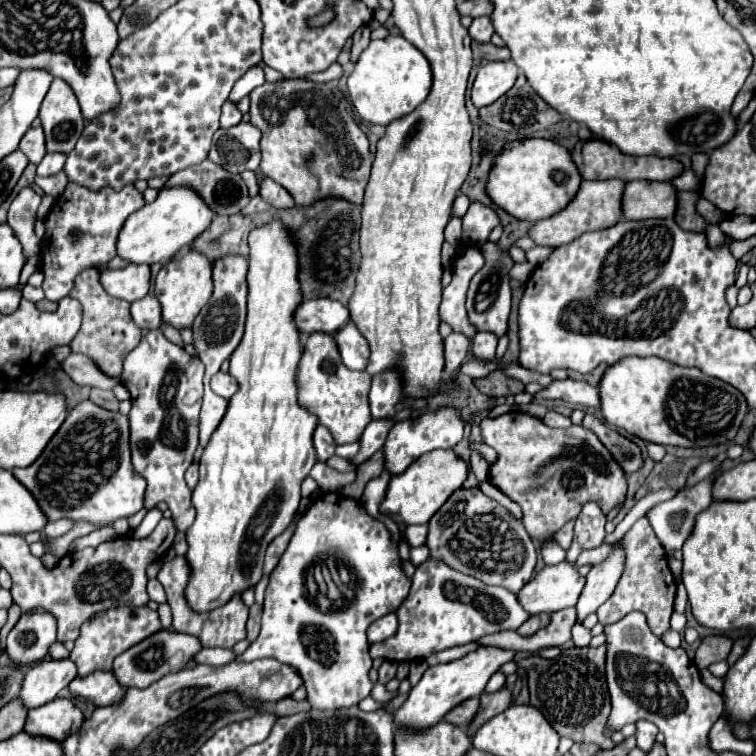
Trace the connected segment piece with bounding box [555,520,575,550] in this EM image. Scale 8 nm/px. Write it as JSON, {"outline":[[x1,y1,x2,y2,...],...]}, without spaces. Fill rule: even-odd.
{"outline":[[573,520,571,522,567,522,561,530,557,530,555,532,555,540,559,542,559,546,563,548,563,550,567,550,569,546,571,546,571,540,573,540]]}

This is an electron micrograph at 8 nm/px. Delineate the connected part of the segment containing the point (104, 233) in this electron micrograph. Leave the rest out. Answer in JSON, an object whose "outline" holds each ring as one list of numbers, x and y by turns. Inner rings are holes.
{"outline":[[69,182,45,218,47,232,41,244,45,298,59,302,63,296,71,292,73,280,81,270,91,268,99,262,105,264,111,258,115,258,117,256,115,244,121,226,135,210,143,206,145,206,143,194,133,184,125,184,117,192,111,186,105,186,95,192,75,182]]}

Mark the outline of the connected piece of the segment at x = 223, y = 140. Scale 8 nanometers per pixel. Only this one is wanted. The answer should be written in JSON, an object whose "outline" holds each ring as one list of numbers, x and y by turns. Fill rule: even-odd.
{"outline":[[239,122,229,130,219,128,213,136,209,160,233,174,241,174,245,170,255,172,261,162,259,142,261,132,251,126,251,122]]}

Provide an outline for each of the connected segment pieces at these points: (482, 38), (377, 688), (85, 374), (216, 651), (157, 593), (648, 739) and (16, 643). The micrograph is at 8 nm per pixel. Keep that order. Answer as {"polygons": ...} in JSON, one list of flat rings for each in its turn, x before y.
{"polygons":[[[481,16,481,18,475,18,473,24,469,26,469,34,473,40,477,42,489,42,491,36,493,36,493,24,491,24,491,16]],[[377,682,373,687,370,696,378,702,386,703,398,696,398,690,395,692,390,692,386,689,385,685,382,685,379,682]],[[69,354,63,362,61,362,63,372,79,386,89,386,89,388,101,388,101,390,111,390,117,380,115,378,107,378,101,370,97,370,97,366,85,358,83,354]],[[203,648,199,654,195,654,195,660,201,660,203,664,213,664,213,666,227,664,235,658,237,658,237,654,227,648]],[[149,580,149,584,147,584,147,594,149,594,149,598,155,600,157,604,163,604,163,602,165,602,165,590,163,590,163,586,161,586,159,580]],[[639,720,639,722,637,722,637,736,635,736,635,738,637,738,637,748,649,754,649,750,651,750,653,744,655,744,657,732,659,732,657,726,653,726,651,722]],[[45,610,25,612,7,636,7,654,11,656,13,664,29,666,45,658,49,646,57,640,55,636,57,622,53,614]]]}

